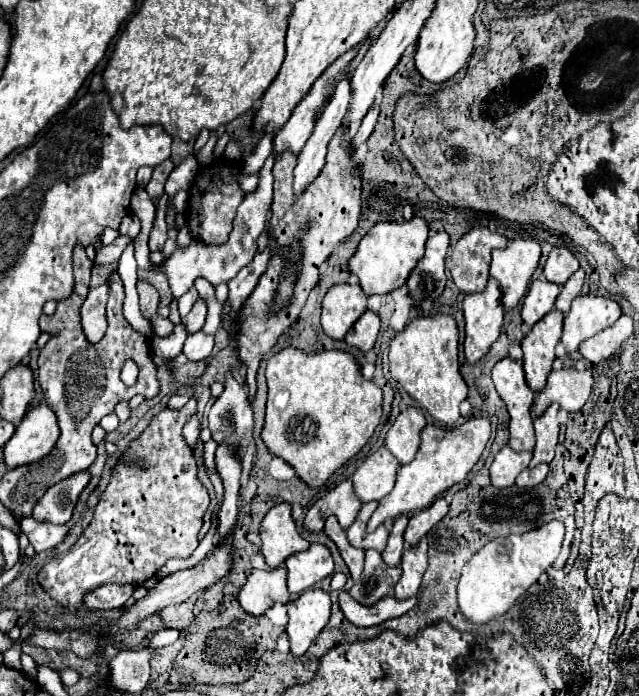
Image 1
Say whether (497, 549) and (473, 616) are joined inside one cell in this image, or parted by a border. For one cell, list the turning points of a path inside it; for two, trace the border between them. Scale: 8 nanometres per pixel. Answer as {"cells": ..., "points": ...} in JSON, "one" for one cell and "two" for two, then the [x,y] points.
{"cells":"one","points":[[489,582]]}

